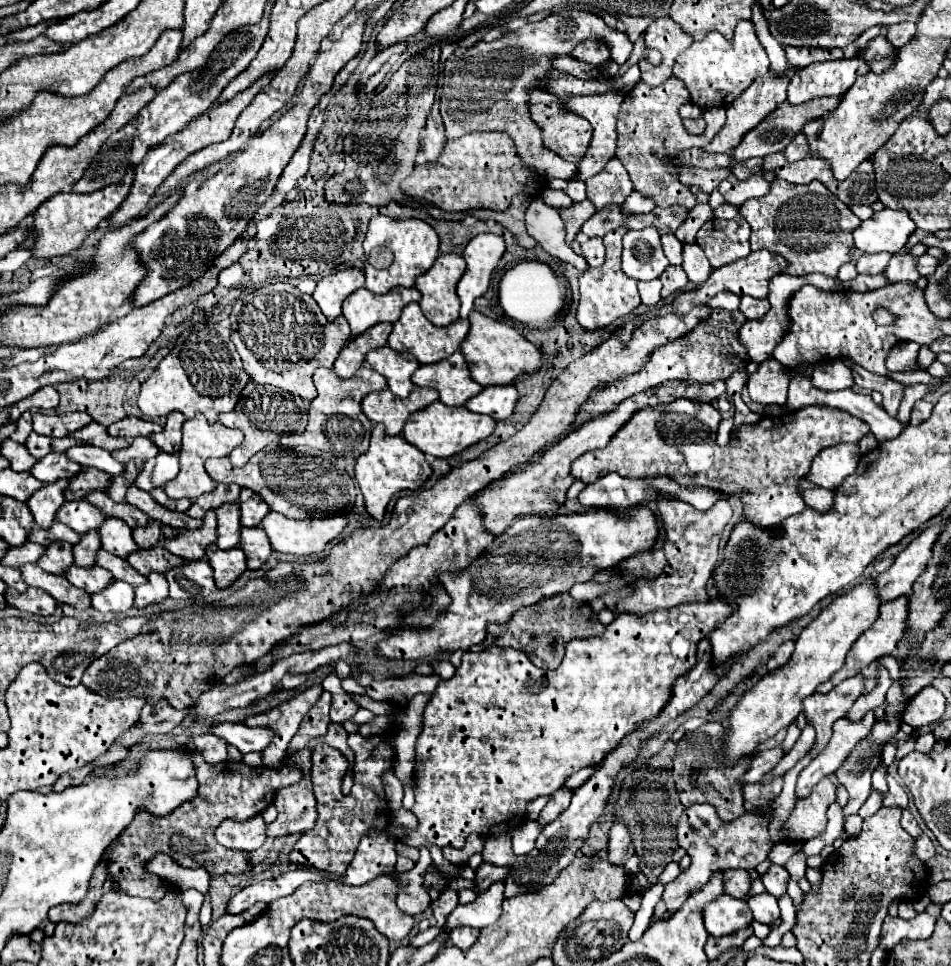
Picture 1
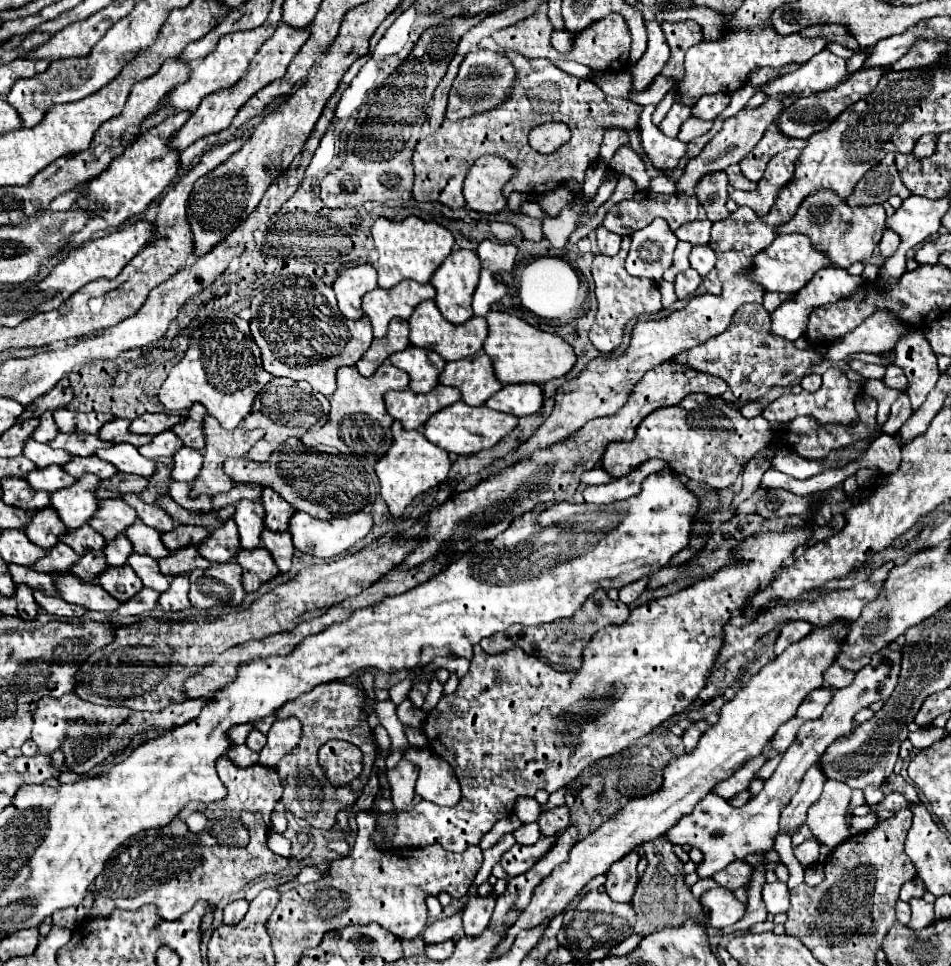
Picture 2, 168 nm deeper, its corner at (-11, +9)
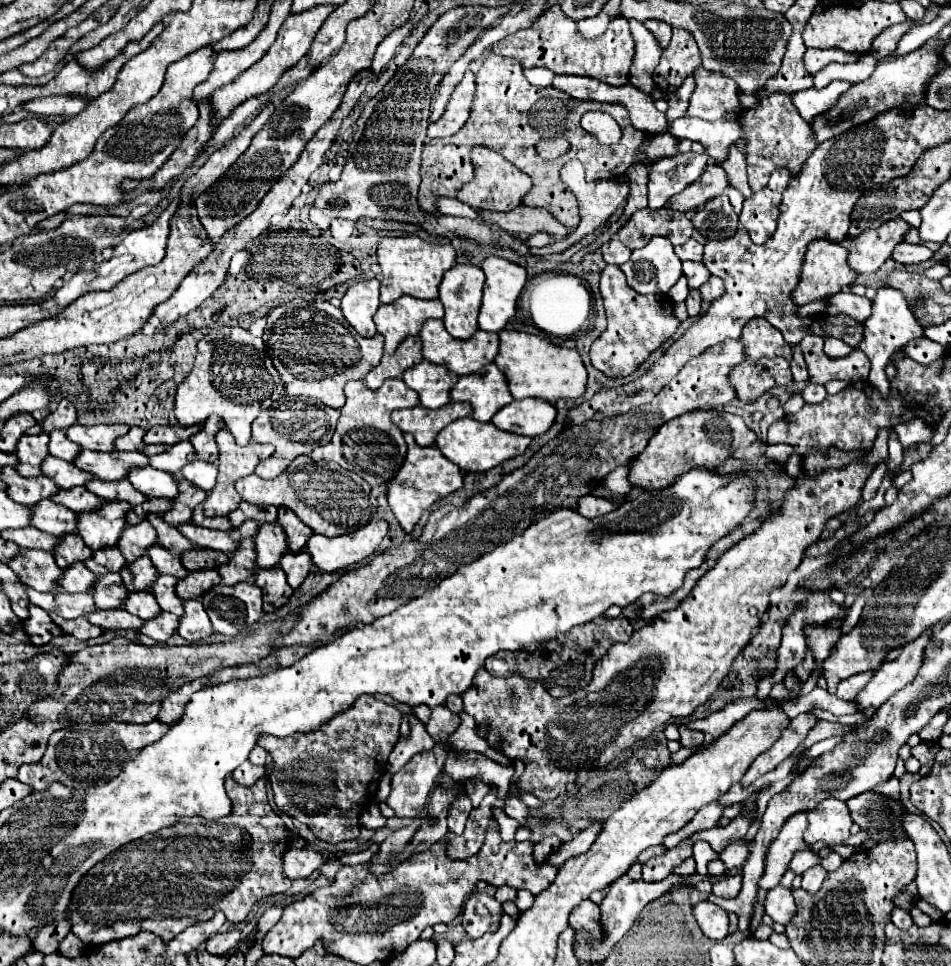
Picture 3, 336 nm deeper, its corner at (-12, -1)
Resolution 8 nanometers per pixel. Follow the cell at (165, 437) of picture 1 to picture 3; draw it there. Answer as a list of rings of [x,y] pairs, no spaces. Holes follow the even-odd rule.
[[[208,417],[204,421],[202,429],[188,439],[192,443],[194,451],[196,451],[196,459],[202,459],[202,461],[208,461],[208,463],[216,463],[218,447],[216,447],[216,441],[214,441],[214,435],[220,429],[222,429],[222,419],[220,417]]]

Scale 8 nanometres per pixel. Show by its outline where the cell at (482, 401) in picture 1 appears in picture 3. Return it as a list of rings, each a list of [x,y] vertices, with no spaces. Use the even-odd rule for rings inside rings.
[[[524,399],[524,401],[512,401],[506,407],[502,407],[492,423],[510,433],[536,437],[548,431],[548,427],[556,419],[556,407],[542,401],[542,399]]]

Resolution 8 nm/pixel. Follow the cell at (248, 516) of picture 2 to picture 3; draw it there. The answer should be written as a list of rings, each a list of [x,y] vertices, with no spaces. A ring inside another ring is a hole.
[[[264,523],[258,527],[258,535],[254,535],[256,549],[256,565],[262,569],[276,567],[282,553],[288,551],[286,535],[276,523]]]

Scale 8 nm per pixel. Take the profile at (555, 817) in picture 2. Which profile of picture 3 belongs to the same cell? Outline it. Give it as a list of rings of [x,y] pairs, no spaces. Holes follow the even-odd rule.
[[[546,835],[546,837],[544,837],[542,841],[538,841],[536,847],[534,847],[534,861],[536,861],[536,863],[546,861],[548,855],[550,855],[554,849],[558,849],[560,845],[562,845],[562,841],[560,841],[556,835]]]

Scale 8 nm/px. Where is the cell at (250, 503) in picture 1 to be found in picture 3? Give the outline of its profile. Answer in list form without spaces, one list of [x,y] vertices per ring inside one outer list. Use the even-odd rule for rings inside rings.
[[[280,507],[278,509],[278,525],[286,531],[286,541],[290,551],[302,551],[308,537],[312,535],[312,529],[304,525],[290,509]]]

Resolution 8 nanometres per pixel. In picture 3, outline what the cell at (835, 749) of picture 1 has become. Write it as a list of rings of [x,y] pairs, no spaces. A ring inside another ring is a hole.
[[[806,811],[792,815],[782,825],[780,835],[770,845],[770,851],[766,855],[766,871],[764,871],[764,875],[758,883],[762,889],[776,887],[780,883],[782,875],[786,873],[788,863],[794,857],[794,853],[806,849],[806,843],[804,843],[804,837],[802,837],[806,827],[808,827],[808,813]]]

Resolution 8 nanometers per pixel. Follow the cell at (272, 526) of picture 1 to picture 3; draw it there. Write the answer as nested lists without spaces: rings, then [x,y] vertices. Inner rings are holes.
[[[382,519],[370,521],[366,527],[350,535],[324,537],[320,533],[314,533],[306,543],[306,551],[310,553],[312,563],[318,569],[332,573],[372,555],[386,537],[386,533],[388,533],[388,523]]]

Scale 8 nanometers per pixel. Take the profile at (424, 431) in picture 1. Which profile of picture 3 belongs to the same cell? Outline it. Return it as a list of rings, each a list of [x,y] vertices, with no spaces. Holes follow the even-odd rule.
[[[472,417],[466,419],[456,419],[454,423],[446,425],[438,435],[436,435],[436,447],[440,449],[440,453],[450,459],[452,463],[456,463],[462,471],[472,471],[472,473],[482,473],[488,471],[520,453],[524,453],[524,449],[530,445],[530,437],[520,437],[520,435],[506,435],[506,431],[498,431],[494,427],[494,423],[482,423],[476,421]]]

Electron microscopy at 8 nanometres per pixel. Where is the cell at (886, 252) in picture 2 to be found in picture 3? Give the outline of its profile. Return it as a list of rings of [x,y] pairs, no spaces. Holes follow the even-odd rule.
[[[904,241],[898,247],[894,247],[894,251],[892,251],[892,259],[898,261],[898,263],[904,263],[904,265],[922,263],[922,261],[926,261],[930,257],[932,257],[932,251],[928,247],[910,245],[910,243],[904,243]]]

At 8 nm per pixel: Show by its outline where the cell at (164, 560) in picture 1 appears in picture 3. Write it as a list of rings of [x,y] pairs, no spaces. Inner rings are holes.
[[[190,571],[184,579],[176,583],[176,591],[180,599],[196,599],[210,587],[220,583],[218,571]]]

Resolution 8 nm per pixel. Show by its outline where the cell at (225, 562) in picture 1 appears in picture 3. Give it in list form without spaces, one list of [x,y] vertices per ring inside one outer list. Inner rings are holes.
[[[272,567],[270,571],[256,569],[254,585],[262,589],[262,609],[266,613],[282,607],[292,595],[292,587],[286,583],[286,575],[280,567]]]

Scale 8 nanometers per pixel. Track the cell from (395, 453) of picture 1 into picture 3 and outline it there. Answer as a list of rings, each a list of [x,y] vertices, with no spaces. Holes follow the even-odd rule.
[[[408,439],[408,453],[406,453],[406,463],[396,471],[396,475],[386,483],[388,487],[388,505],[392,513],[396,515],[398,523],[406,533],[414,529],[418,523],[420,515],[424,509],[432,507],[440,497],[450,495],[452,491],[462,487],[462,471],[458,465],[448,461],[446,457],[440,455],[436,447],[420,447],[414,443],[414,439]]]

